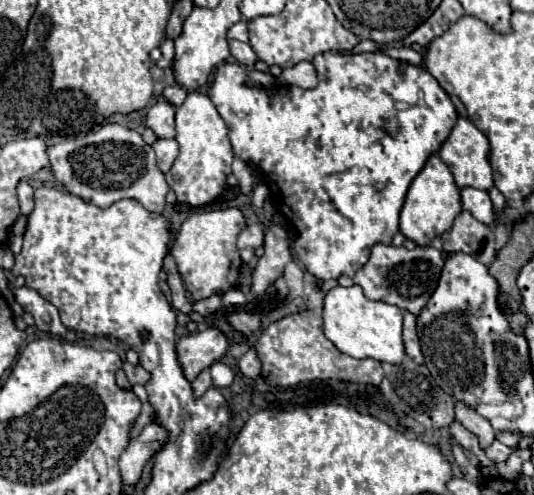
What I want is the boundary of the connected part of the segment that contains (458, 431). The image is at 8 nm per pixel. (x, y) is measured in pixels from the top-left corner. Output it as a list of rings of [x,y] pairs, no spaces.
[[[452,422],[452,424],[450,424],[450,432],[452,432],[454,440],[456,440],[462,448],[466,448],[466,450],[470,450],[470,452],[474,452],[474,454],[480,458],[480,462],[482,462],[484,452],[482,452],[482,448],[480,448],[480,444],[478,444],[476,434],[468,432],[464,426],[460,426],[460,422]]]

